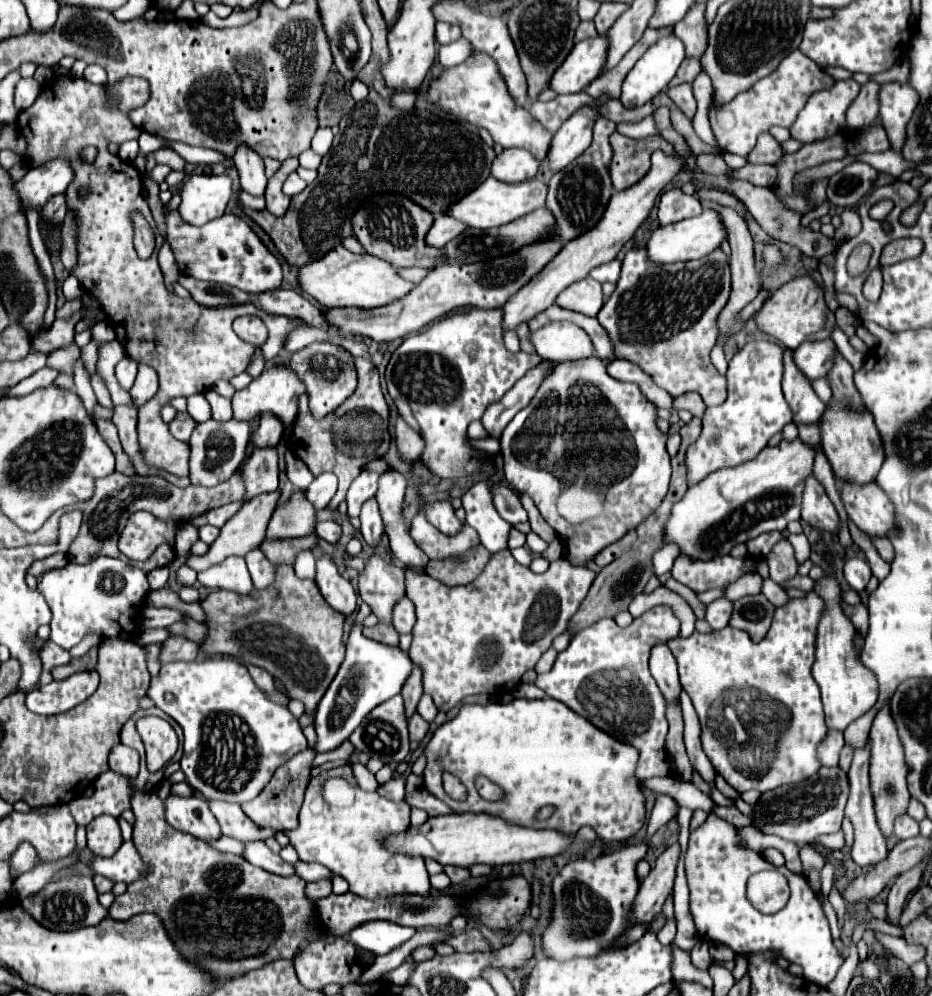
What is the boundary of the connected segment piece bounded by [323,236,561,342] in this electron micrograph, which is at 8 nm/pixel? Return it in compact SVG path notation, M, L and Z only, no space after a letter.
M549 236L545 242L539 242L537 246L527 246L527 248L523 248L523 250L519 250L519 252L515 252L515 254L509 254L509 256L503 256L503 258L495 258L495 260L491 260L491 262L479 262L479 264L463 264L463 266L457 266L457 264L451 264L451 266L439 266L439 268L435 268L435 270L431 270L419 284L415 284L415 288L407 294L407 296L403 296L403 298L399 298L399 300L395 300L395 302L391 302L391 304L387 304L387 306L379 306L379 308L325 308L323 310L323 316L325 316L325 320L331 324L331 326L335 326L335 328L339 328L339 332L343 332L345 336L347 334L351 334L351 336L363 336L363 338L371 338L371 340L375 340L375 342L391 342L391 340L397 340L397 338L405 338L405 336L409 336L411 332L419 332L423 326L427 326L427 324L431 324L431 322L435 322L435 320L439 320L441 316L445 316L447 312L451 312L451 310L455 310L455 308L459 308L459 306L479 306L479 308L499 308L499 306L503 306L515 292L519 292L519 288L523 288L535 274L539 274L539 270L543 270L543 266L547 264L547 262L551 262L551 258L557 254L561 250L561 242L559 242L559 238L557 236Z

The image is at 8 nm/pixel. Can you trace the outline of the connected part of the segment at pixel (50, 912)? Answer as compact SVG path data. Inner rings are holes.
M73 870L61 874L57 880L51 880L37 894L27 896L25 900L21 900L21 906L25 906L25 910L37 922L47 926L49 930L75 930L75 928L95 926L107 916L107 910L97 900L97 890L95 890L93 878L77 874Z

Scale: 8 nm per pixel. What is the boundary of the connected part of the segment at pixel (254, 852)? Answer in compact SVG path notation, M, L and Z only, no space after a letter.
M247 842L245 844L245 860L279 876L293 876L295 868L281 860L281 856L273 854L265 842Z

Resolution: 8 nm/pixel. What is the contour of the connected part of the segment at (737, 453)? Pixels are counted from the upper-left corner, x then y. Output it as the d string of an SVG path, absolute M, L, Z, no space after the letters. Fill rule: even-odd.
M747 342L729 362L727 390L729 396L719 408L707 408L703 414L703 430L697 442L687 448L687 482L699 484L703 478L725 466L739 466L753 460L769 442L769 438L793 420L781 392L783 348L773 342Z

